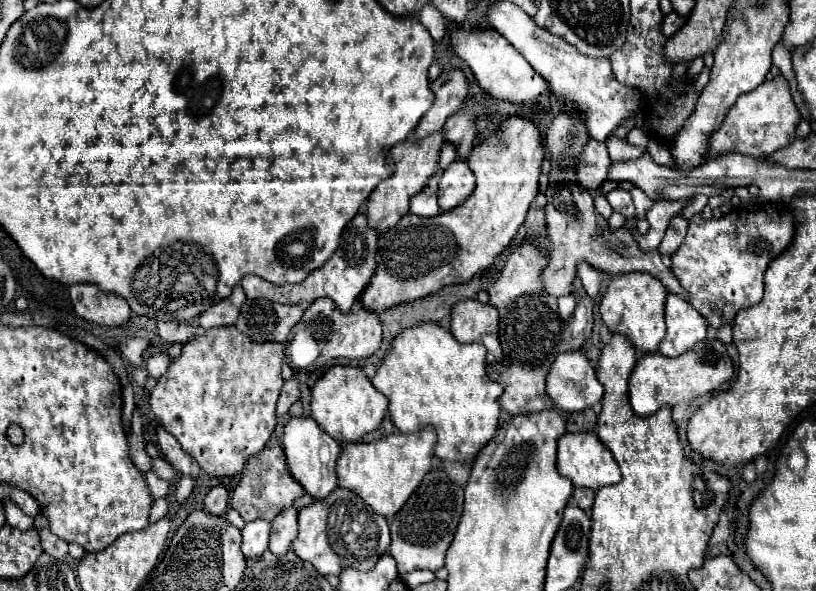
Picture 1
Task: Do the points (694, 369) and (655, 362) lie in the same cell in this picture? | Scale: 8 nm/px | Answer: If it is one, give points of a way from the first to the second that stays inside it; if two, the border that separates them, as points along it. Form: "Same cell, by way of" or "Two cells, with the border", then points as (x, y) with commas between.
Same cell, by way of (675, 366)

